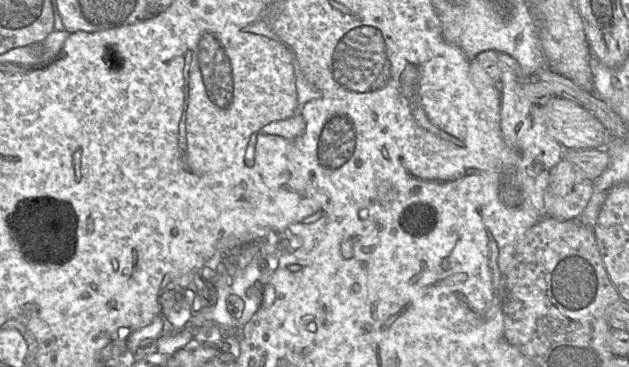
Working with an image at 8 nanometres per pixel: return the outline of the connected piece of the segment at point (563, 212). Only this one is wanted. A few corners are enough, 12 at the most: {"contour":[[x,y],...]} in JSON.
{"contour":[[562,158],[544,194],[546,217],[577,218],[593,182]]}

